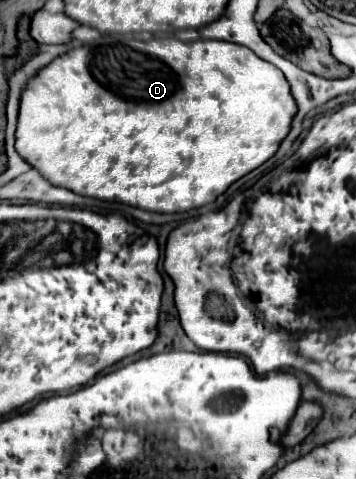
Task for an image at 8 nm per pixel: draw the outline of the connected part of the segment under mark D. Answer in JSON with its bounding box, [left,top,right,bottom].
[16,34,298,212]

